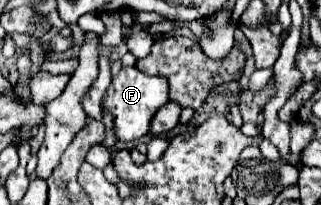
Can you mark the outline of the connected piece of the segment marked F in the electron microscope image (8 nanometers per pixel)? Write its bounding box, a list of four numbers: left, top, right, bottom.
[101,67,169,143]

